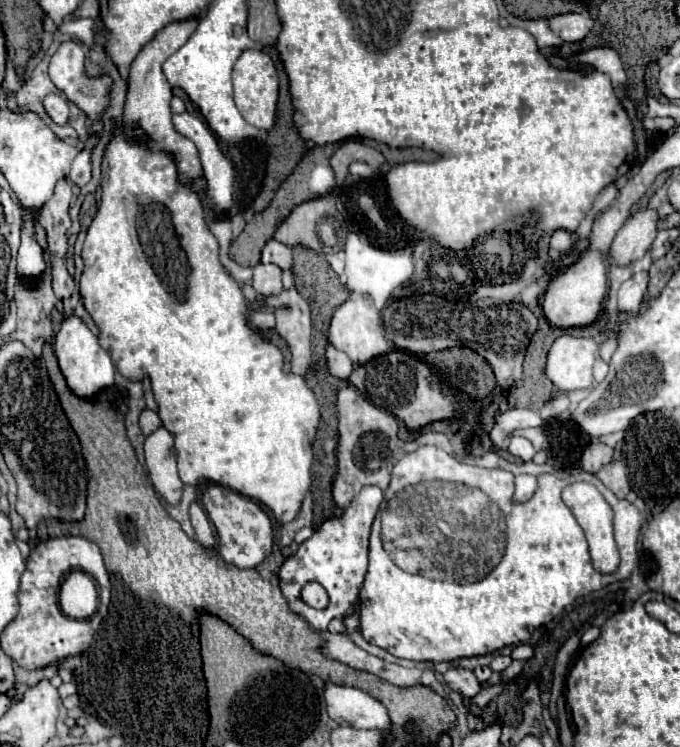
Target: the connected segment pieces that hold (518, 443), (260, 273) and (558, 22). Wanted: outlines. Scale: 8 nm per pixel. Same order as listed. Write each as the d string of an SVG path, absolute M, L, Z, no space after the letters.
M514 435L514 437L512 437L508 451L510 451L514 457L522 459L522 461L532 461L532 457L536 455L534 445L532 445L526 437L520 437L520 435Z
M256 265L254 267L254 289L264 295L264 297L270 297L270 295L278 295L282 291L282 279L280 279L282 271L280 267L276 265Z
M566 13L550 17L548 25L564 41L582 41L594 27L594 19L588 13Z

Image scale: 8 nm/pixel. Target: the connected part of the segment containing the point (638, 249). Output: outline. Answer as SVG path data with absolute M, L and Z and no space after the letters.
M652 207L638 209L628 217L628 221L620 227L616 233L616 239L610 247L610 259L616 265L628 265L650 249L654 237L656 237L656 223L658 223L658 211Z

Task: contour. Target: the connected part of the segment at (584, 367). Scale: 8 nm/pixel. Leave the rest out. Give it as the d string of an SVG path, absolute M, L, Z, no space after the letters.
M558 337L550 351L546 363L546 377L560 391L588 389L594 385L592 365L598 353L598 345L590 337Z

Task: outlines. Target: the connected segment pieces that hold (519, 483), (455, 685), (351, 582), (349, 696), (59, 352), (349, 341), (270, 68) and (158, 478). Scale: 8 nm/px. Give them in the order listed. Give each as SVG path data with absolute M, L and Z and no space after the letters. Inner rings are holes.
M518 475L518 477L516 477L516 493L514 493L514 501L518 501L518 503L528 501L528 499L534 495L536 487L538 487L536 477L532 477L532 475Z
M452 669L444 675L446 683L450 689L466 695L466 697L474 697L478 691L480 691L480 681L476 679L476 675L472 671L466 671L466 669Z
M364 487L354 497L354 501L344 509L342 517L324 521L314 531L314 535L298 547L296 555L288 557L286 563L282 565L280 569L282 593L288 599L290 609L306 617L312 629L326 631L332 619L344 619L352 615L368 569L368 537L380 503L382 503L382 491L378 487ZM308 581L318 581L326 589L326 593L330 595L330 611L328 609L318 611L314 607L306 607L306 603L300 599L300 591Z
M336 683L324 685L324 697L328 715L338 725L350 725L354 729L382 729L388 731L390 717L386 707L358 687L346 687Z
M66 317L62 321L60 331L54 337L54 353L68 381L68 387L74 393L80 393L80 397L92 397L96 389L102 389L114 383L114 365L110 355L100 347L98 337L86 327L86 323L80 317Z
M352 293L334 313L330 323L330 339L328 339L338 351L344 351L354 365L364 365L372 357L378 357L382 353L388 353L392 349L392 343L384 339L382 319L380 311L374 307L374 301L370 295L358 295Z
M246 49L234 65L232 71L234 81L234 101L244 119L264 131L270 131L276 121L276 103L278 103L278 73L274 61L256 49Z
M164 427L156 429L144 441L144 455L150 481L160 497L170 503L178 503L182 495L182 481L176 471L174 437Z

